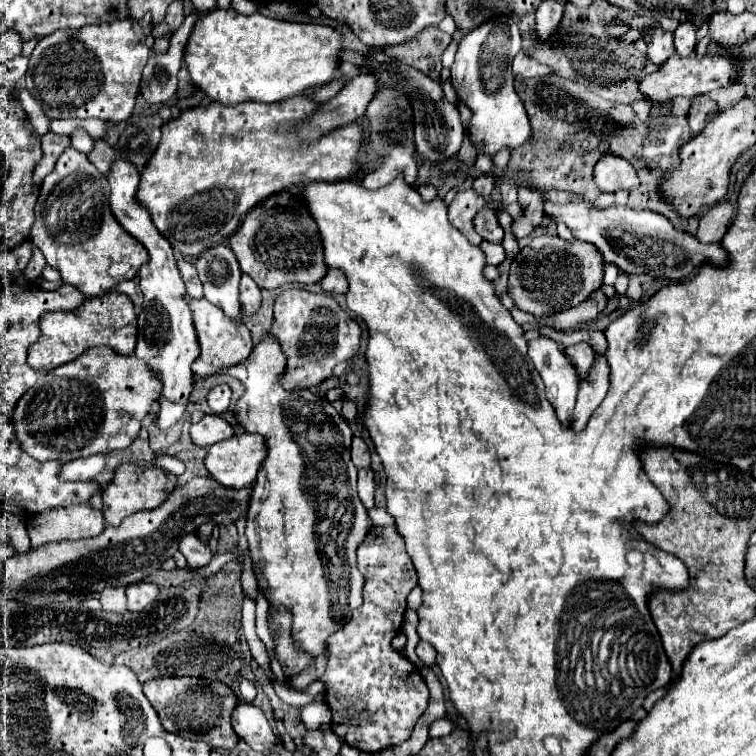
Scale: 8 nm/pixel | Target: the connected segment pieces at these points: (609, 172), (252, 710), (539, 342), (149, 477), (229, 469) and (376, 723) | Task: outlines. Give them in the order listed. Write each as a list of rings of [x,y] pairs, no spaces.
[[[603,153],[595,165],[595,183],[601,191],[615,193],[623,189],[635,189],[639,185],[639,177],[627,159],[615,153]]]
[[[239,701],[233,711],[233,729],[235,733],[245,739],[245,743],[259,753],[269,753],[277,743],[277,735],[273,733],[265,713],[251,703]]]
[[[543,335],[529,343],[529,357],[543,377],[547,399],[553,405],[559,423],[563,427],[569,427],[579,387],[575,367],[569,363],[557,343]]]
[[[121,463],[115,469],[113,481],[109,481],[107,487],[103,489],[103,513],[105,513],[107,525],[121,525],[121,521],[125,517],[129,517],[137,511],[159,507],[159,503],[163,503],[163,499],[167,499],[167,495],[175,489],[175,485],[177,485],[177,477],[159,467],[153,467],[153,465],[139,467],[133,463]]]
[[[243,433],[209,447],[203,463],[209,475],[225,487],[251,487],[263,455],[267,455],[263,437]]]
[[[373,527],[365,543],[359,545],[357,563],[359,563],[359,571],[365,577],[363,603],[361,607],[355,609],[351,621],[335,635],[331,635],[331,639],[327,641],[331,655],[327,661],[327,671],[319,681],[327,683],[327,703],[335,709],[331,727],[339,735],[339,739],[359,751],[375,753],[375,751],[399,745],[411,737],[411,731],[417,719],[427,709],[429,689],[419,669],[415,669],[415,665],[407,657],[403,657],[391,647],[391,639],[401,631],[401,625],[403,625],[407,595],[417,585],[417,571],[411,563],[411,557],[405,551],[403,537],[393,527]]]

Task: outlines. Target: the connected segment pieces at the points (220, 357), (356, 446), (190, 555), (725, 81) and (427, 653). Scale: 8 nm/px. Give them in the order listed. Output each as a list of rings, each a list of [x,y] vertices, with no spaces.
[[[185,295],[185,301],[191,309],[193,323],[197,329],[197,339],[201,345],[201,353],[193,361],[193,371],[199,377],[215,375],[221,371],[221,367],[229,367],[247,359],[247,355],[250,355],[253,350],[253,343],[251,343],[249,329],[239,319],[229,319],[223,311],[219,311],[219,307],[215,307],[207,299],[191,299],[189,295]]]
[[[355,437],[353,445],[351,445],[351,459],[355,463],[357,469],[367,469],[371,465],[371,457],[369,457],[369,449],[365,445],[363,439]]]
[[[195,531],[180,539],[179,551],[185,555],[187,565],[193,567],[193,569],[205,567],[211,561],[211,557],[213,557],[213,553],[209,551],[207,543],[203,543]]]
[[[671,55],[657,73],[647,75],[643,79],[643,85],[639,85],[639,89],[645,95],[649,95],[649,99],[653,103],[667,103],[671,97],[677,97],[677,95],[693,99],[693,97],[709,93],[713,89],[733,85],[739,65],[741,65],[741,61],[733,55],[705,55],[705,57],[699,57],[699,59],[697,57]]]
[[[419,641],[417,643],[417,657],[423,661],[423,665],[431,667],[435,663],[435,657],[437,657],[437,651],[427,643],[427,641]]]

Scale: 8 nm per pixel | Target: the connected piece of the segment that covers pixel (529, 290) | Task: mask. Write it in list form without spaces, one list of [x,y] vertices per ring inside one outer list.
[[[557,235],[533,237],[511,261],[509,295],[525,313],[535,317],[551,317],[585,301],[603,285],[603,255],[591,243],[579,239],[565,241]]]

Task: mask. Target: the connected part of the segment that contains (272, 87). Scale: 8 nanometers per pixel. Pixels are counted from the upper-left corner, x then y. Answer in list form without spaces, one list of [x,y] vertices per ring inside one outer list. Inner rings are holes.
[[[211,9],[197,19],[185,45],[183,61],[193,85],[221,105],[237,105],[243,101],[275,103],[299,91],[329,83],[339,65],[339,49],[341,35],[331,27],[313,23],[289,23],[265,15],[241,15],[233,9]]]

